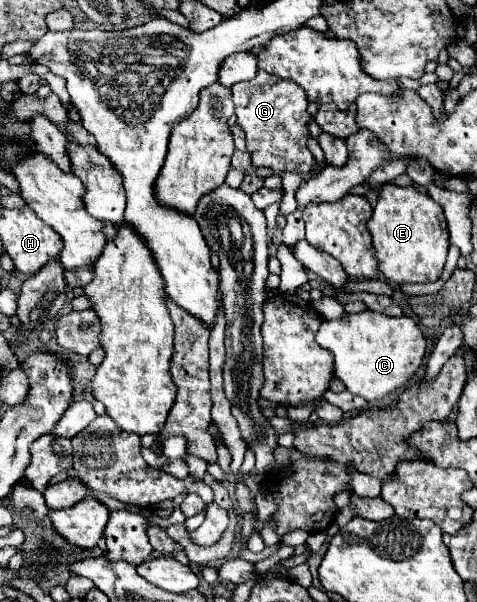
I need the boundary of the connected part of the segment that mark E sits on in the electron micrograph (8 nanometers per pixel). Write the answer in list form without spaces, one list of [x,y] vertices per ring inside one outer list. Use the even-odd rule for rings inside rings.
[[[385,183],[379,189],[377,205],[373,207],[367,229],[373,235],[373,247],[381,263],[379,269],[387,281],[431,283],[439,279],[449,249],[449,231],[441,205],[435,203],[427,193],[421,193],[415,187]]]

